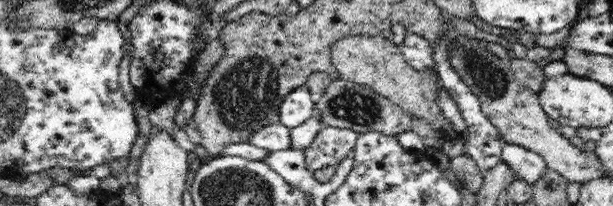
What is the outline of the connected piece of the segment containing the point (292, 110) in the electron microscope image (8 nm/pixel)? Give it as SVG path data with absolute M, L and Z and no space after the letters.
M301 86L289 93L284 104L281 105L280 123L289 129L293 129L306 123L314 114L315 97L310 94L307 87Z

